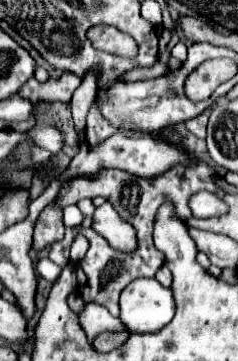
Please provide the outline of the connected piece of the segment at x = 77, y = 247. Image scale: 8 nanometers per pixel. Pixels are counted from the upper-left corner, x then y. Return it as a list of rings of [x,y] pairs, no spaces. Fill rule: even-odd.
[[[76,237],[70,249],[70,262],[72,264],[76,264],[81,261],[84,258],[88,248],[89,243],[86,238]]]

